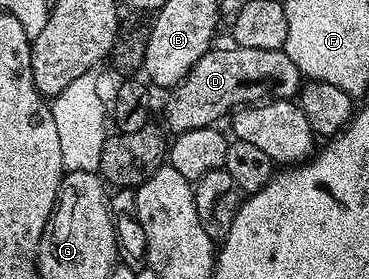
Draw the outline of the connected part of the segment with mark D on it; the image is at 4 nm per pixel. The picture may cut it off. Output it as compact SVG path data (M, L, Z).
M215 46L204 53L177 87L169 88L162 115L174 135L188 129L213 127L235 109L275 97L293 100L304 86L304 76L283 50Z

